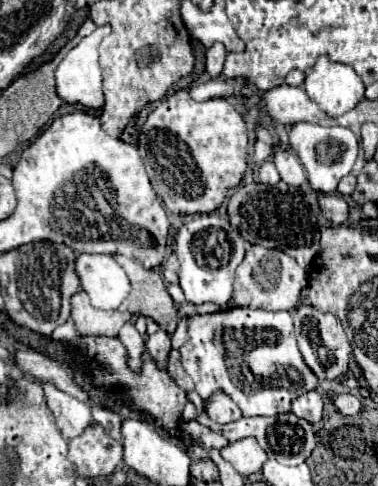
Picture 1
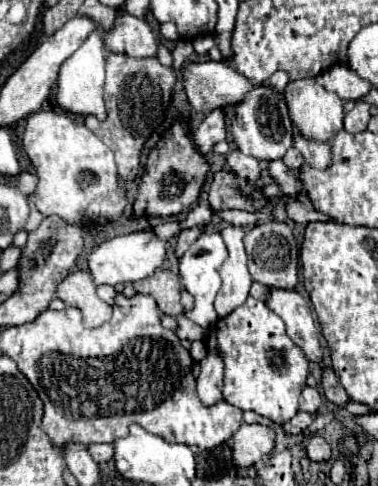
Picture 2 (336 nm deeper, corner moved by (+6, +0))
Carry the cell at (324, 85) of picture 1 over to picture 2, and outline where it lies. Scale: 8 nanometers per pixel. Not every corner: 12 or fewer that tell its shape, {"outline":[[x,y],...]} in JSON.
{"outline":[[296,79],[284,99],[296,129],[330,141],[344,101],[316,79]]}

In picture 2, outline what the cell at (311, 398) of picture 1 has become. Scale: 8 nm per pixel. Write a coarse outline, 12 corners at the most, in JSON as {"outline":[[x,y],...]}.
{"outline":[[304,387],[300,395],[300,411],[316,413],[320,409],[320,393]]}

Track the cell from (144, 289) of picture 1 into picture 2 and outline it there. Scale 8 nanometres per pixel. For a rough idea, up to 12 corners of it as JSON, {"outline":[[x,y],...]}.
{"outline":[[168,269],[136,281],[136,293],[154,297],[160,311],[176,317],[180,281]]}

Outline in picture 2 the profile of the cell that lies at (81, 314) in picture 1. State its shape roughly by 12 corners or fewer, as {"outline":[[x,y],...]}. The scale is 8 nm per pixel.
{"outline":[[72,271],[56,295],[100,327],[112,307],[96,295],[88,271]]}

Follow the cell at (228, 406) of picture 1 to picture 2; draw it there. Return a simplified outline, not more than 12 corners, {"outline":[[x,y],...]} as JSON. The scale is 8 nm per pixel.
{"outline":[[222,359],[200,361],[198,399],[204,407],[222,401]]}

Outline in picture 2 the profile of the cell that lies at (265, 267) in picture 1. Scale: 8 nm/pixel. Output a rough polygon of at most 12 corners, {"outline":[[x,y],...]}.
{"outline":[[286,223],[244,237],[248,271],[272,289],[298,283],[298,247]]}

